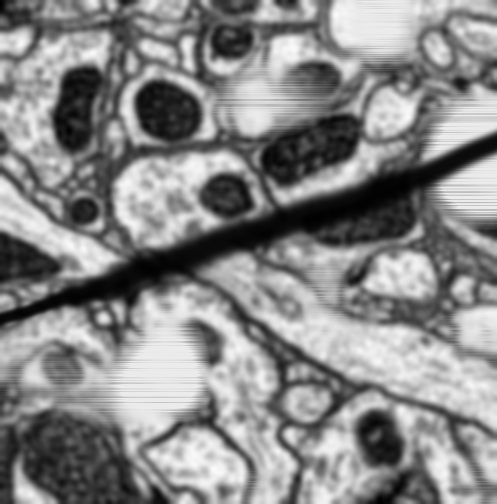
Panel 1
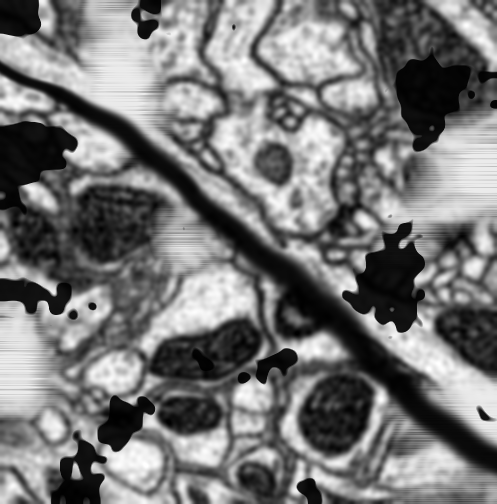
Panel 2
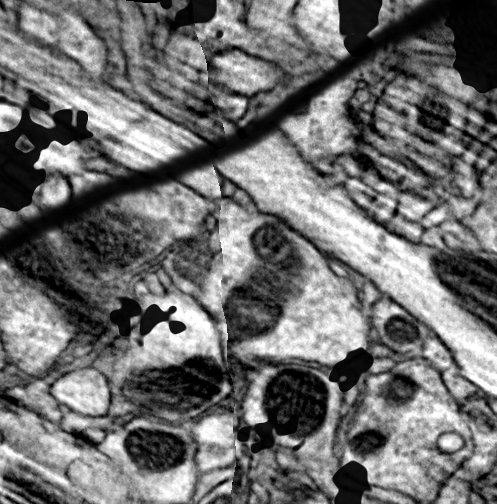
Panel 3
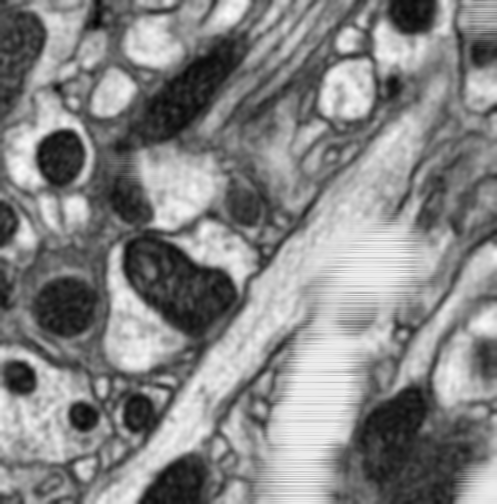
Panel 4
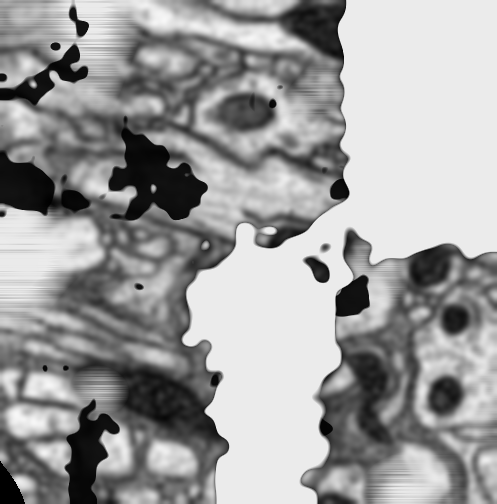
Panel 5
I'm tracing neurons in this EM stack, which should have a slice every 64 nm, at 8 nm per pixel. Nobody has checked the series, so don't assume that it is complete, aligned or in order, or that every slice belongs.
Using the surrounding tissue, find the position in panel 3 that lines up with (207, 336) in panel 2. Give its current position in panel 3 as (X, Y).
(172, 368)

